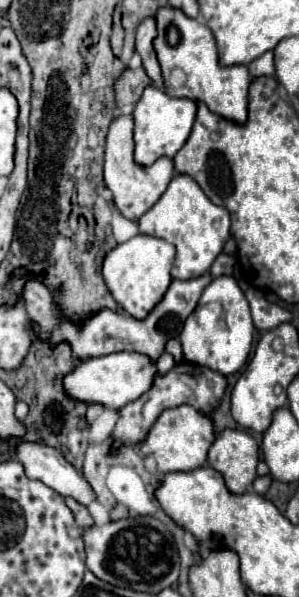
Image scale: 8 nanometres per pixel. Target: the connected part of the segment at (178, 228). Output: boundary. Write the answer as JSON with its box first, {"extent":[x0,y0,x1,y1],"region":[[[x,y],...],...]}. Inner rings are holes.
{"extent":[139,174,229,280],"region":[[[185,174],[175,176],[159,202],[139,218],[141,234],[163,238],[177,248],[175,270],[171,270],[172,279],[177,280],[199,278],[201,274],[209,272],[213,260],[221,254],[225,242],[229,240],[229,224],[229,212],[215,206],[197,186],[197,182]]]}

